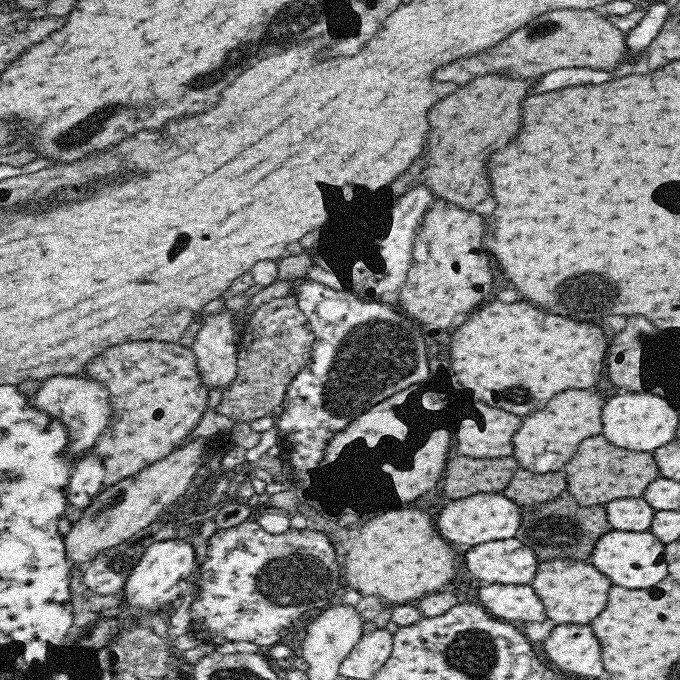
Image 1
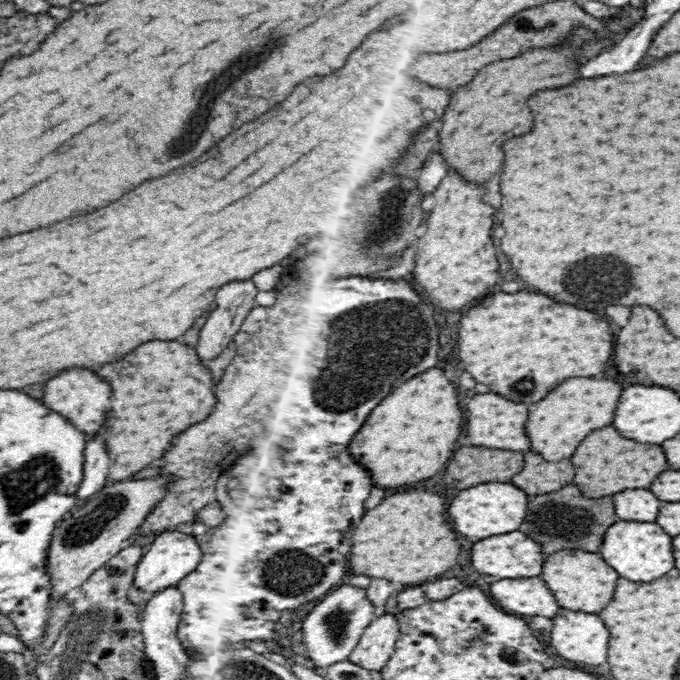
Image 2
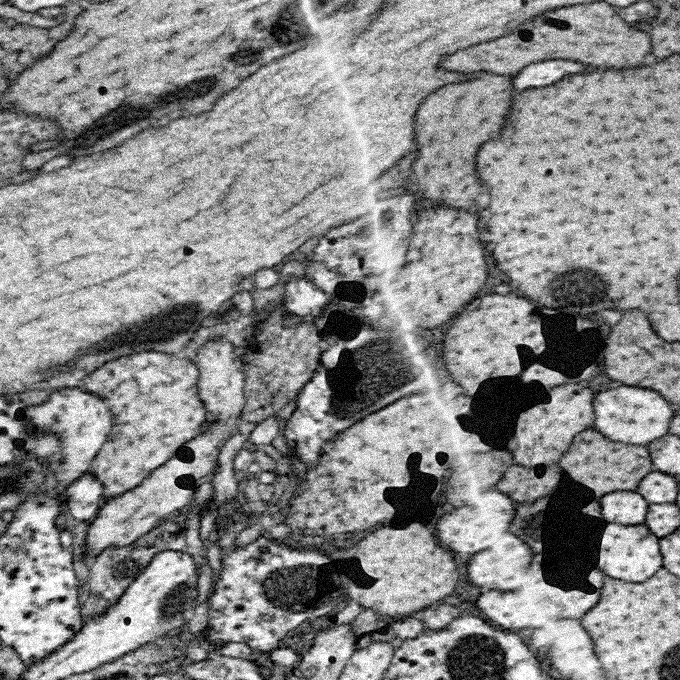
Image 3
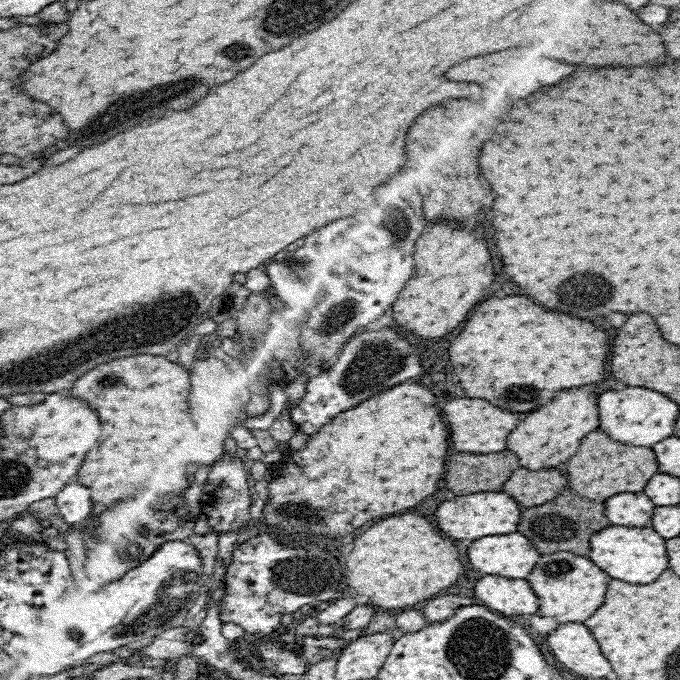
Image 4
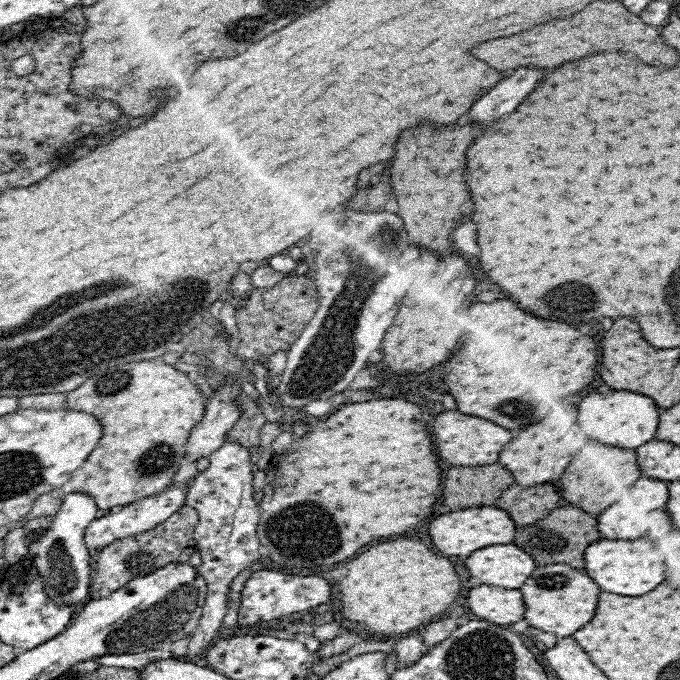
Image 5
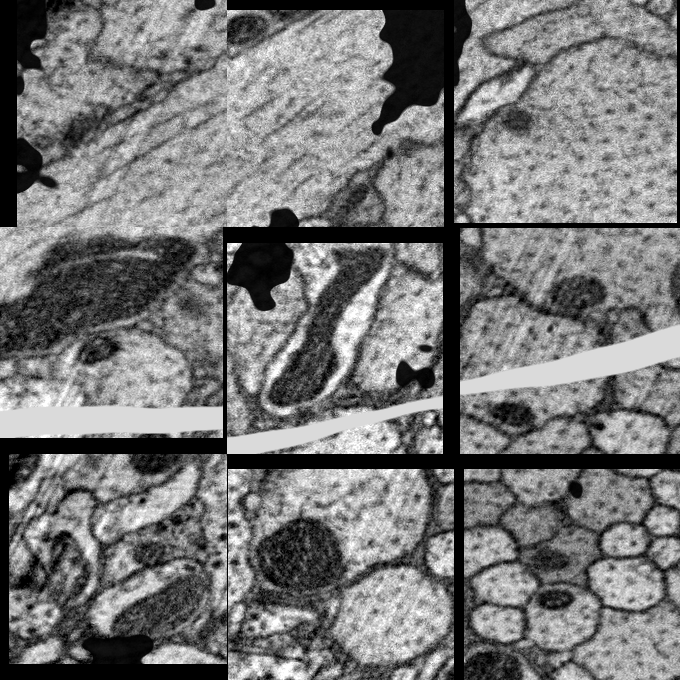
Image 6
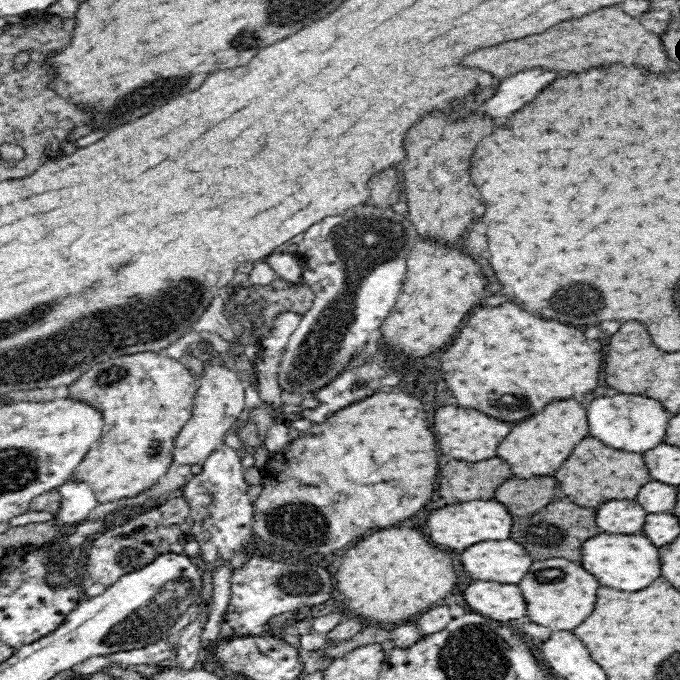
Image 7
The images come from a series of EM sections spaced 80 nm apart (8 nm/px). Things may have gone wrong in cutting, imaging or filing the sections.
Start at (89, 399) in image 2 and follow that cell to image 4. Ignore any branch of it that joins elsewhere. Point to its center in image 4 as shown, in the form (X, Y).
(44, 445)

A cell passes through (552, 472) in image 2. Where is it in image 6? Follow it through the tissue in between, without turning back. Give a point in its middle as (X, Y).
(530, 526)

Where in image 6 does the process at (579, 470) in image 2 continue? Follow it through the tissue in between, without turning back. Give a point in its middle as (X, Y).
(601, 497)

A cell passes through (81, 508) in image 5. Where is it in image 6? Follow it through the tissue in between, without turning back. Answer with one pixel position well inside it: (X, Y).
(63, 541)

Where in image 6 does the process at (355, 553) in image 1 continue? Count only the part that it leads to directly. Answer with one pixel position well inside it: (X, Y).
(396, 615)

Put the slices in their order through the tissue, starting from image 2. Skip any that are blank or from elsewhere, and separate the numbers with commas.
2, 1, 3, 4, 7, 5, 6

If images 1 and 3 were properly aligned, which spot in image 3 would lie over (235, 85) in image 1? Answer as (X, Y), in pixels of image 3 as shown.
(238, 92)

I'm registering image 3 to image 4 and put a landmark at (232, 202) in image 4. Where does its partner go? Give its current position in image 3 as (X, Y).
(240, 203)

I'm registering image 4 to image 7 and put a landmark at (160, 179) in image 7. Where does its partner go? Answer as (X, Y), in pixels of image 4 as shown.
(155, 185)

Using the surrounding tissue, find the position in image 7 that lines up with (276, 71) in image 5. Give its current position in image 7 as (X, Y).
(281, 76)

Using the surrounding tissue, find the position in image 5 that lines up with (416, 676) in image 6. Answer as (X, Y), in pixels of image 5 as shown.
(419, 653)

